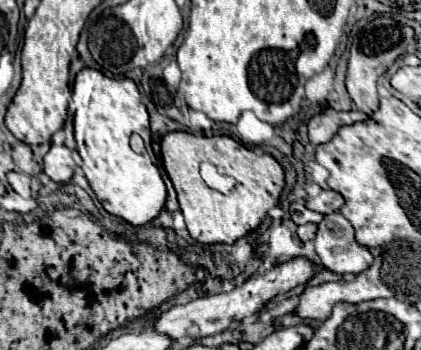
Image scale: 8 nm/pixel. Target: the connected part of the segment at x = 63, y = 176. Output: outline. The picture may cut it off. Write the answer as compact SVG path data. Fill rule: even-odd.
M54 146L48 150L44 156L44 172L54 180L54 182L70 182L74 174L74 160L72 152L66 146Z

